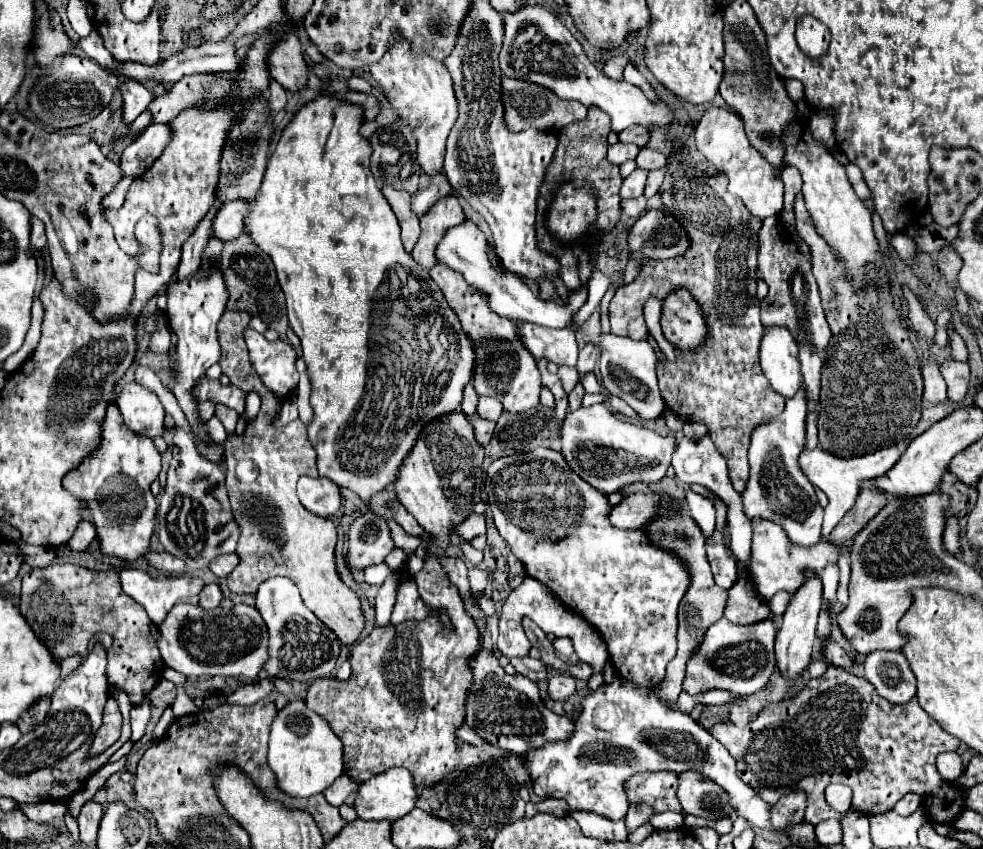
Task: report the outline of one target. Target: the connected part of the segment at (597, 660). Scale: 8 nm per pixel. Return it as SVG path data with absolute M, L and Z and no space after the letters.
M526 577L512 591L499 615L498 649L502 655L506 655L506 657L526 657L528 655L530 641L526 639L526 635L522 631L521 619L523 617L537 619L537 622L541 622L543 627L547 627L549 633L554 633L557 637L570 637L574 643L576 655L582 661L590 663L594 671L602 671L604 663L608 661L608 651L606 651L606 645L604 645L604 639L600 637L600 633L596 633L578 613L574 613L558 597L554 597L552 591L546 589L546 585L542 585L540 581L536 581L532 577Z

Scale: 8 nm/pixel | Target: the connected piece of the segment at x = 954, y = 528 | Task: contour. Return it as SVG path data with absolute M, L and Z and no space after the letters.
M948 517L946 519L946 529L944 529L944 547L952 553L952 555L958 555L958 553L962 553L962 549L960 549L960 527L958 527L958 523L956 523L958 519L956 517Z

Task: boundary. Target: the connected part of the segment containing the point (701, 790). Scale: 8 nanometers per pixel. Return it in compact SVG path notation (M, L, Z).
M684 771L678 777L678 799L688 815L704 819L720 819L732 815L728 793L712 779L698 777L698 771Z

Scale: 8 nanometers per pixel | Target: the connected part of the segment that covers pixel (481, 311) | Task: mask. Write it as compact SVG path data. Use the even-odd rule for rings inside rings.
M434 265L430 269L430 277L440 287L446 303L454 309L464 333L468 339L474 341L474 353L476 353L476 369L472 375L474 389L478 395L494 395L506 411L526 411L538 405L540 395L540 371L536 367L536 359L528 353L528 349L522 345L518 327L508 321L506 317L498 317L488 305L488 295L480 293L478 289L472 289L460 273L454 269L448 269L446 265Z

